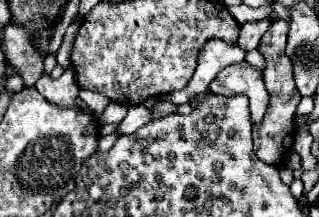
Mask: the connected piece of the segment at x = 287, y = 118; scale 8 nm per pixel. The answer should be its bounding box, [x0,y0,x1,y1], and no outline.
[253,19,301,167]

